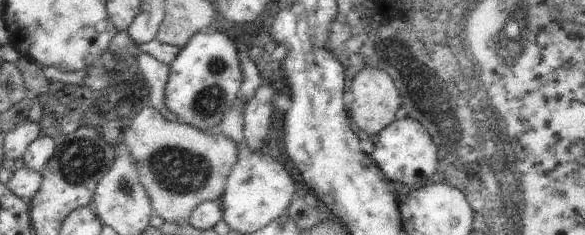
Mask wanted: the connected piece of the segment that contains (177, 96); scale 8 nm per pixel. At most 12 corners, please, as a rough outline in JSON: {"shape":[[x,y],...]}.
{"shape":[[200,31],[169,63],[169,117],[218,127],[243,82],[237,44]]}

